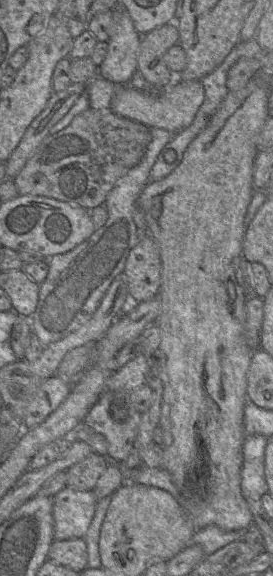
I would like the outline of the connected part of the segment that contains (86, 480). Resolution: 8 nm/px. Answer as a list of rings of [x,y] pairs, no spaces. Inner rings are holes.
[[[91,453],[84,460],[66,470],[67,487],[93,490],[99,477],[106,470],[109,459],[98,453]]]

